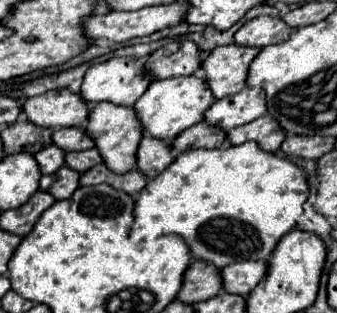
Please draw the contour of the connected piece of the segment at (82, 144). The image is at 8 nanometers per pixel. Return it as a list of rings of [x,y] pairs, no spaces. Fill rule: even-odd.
[[[66,127],[54,131],[52,143],[64,151],[84,151],[94,147],[94,141],[90,141],[90,137],[86,137],[84,131],[78,127]]]

